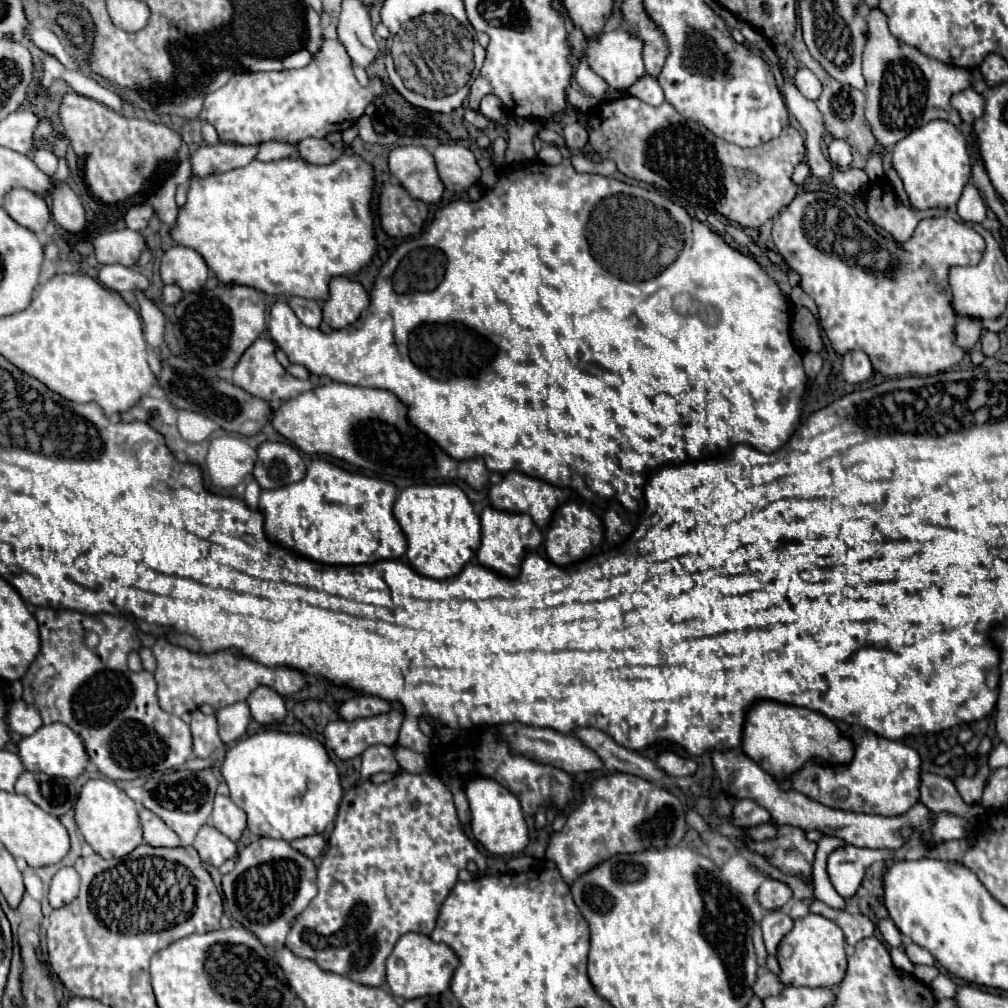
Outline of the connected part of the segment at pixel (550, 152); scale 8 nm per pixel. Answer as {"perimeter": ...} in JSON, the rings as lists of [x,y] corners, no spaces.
{"perimeter":[[[549,145],[549,147],[543,147],[539,151],[539,159],[543,163],[547,163],[547,165],[559,165],[563,157],[561,157],[561,153],[559,153],[559,149],[555,145]]]}

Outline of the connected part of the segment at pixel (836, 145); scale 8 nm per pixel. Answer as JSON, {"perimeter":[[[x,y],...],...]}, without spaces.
{"perimeter":[[[831,139],[829,143],[829,159],[839,169],[847,169],[851,163],[851,147],[845,143],[845,139]]]}

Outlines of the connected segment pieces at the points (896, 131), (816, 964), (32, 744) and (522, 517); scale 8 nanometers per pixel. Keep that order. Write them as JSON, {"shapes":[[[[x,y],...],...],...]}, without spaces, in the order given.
{"shapes":[[[[873,7],[867,17],[867,43],[863,49],[863,75],[867,79],[867,105],[865,117],[877,141],[883,147],[895,145],[913,129],[929,123],[931,119],[947,119],[961,127],[961,117],[951,105],[951,95],[969,89],[969,71],[961,67],[949,67],[937,59],[931,59],[901,43],[887,27],[887,15]]],[[[809,913],[807,917],[795,919],[793,929],[785,935],[787,943],[793,947],[793,955],[789,959],[777,957],[781,965],[779,979],[787,985],[807,985],[807,987],[837,987],[845,977],[847,955],[845,955],[845,937],[841,935],[841,927],[823,915]]],[[[51,723],[51,725],[43,725],[37,733],[33,733],[31,737],[25,737],[17,743],[19,749],[19,757],[23,761],[23,767],[27,771],[41,771],[53,777],[65,777],[65,779],[77,779],[85,767],[91,763],[89,753],[85,751],[85,743],[83,739],[69,727],[65,727],[63,723]]],[[[487,505],[481,513],[481,547],[477,551],[477,561],[491,569],[497,571],[499,575],[505,577],[515,577],[519,573],[519,565],[523,561],[523,553],[537,549],[543,543],[543,531],[533,523],[533,519],[525,513],[509,513],[509,511],[499,511],[491,505]]]]}

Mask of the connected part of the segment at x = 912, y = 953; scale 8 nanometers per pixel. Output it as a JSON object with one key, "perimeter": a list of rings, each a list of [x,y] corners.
{"perimeter":[[[915,943],[905,945],[905,953],[907,953],[907,957],[909,957],[915,965],[935,965],[933,955],[931,955],[927,949],[923,949],[923,947],[915,945]]]}

